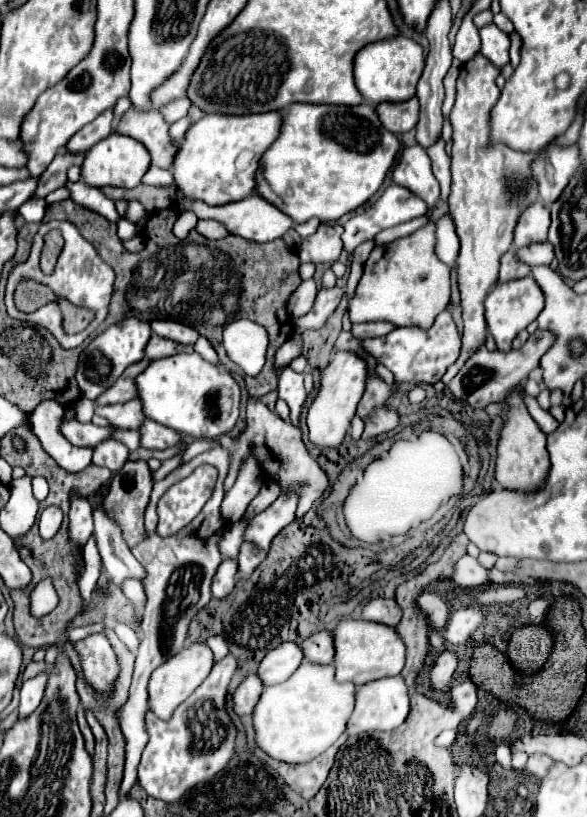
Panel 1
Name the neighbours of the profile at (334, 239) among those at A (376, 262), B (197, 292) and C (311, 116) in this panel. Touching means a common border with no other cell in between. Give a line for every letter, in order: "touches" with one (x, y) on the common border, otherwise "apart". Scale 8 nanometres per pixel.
A: apart
B: touches (298, 256)
C: touches (327, 222)

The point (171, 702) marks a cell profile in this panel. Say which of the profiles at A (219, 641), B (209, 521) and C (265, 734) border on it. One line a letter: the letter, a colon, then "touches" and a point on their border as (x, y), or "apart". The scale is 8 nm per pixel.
A: touches (211, 650)
B: touches (154, 670)
C: apart

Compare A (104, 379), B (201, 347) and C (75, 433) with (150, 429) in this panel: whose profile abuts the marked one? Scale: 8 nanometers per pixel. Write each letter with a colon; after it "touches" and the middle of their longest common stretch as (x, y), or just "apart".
A: apart
B: apart
C: apart

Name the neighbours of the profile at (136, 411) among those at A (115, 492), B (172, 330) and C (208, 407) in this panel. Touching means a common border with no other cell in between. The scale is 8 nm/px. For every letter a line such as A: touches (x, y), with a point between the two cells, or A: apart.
A: apart
B: apart
C: touches (142, 407)

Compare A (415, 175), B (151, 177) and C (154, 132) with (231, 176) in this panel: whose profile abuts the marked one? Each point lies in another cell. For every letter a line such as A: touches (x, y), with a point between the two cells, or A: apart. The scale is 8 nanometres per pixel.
A: apart
B: touches (173, 176)
C: touches (175, 155)

